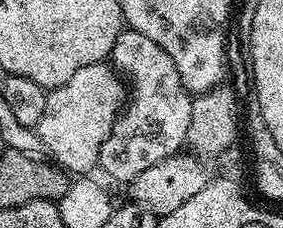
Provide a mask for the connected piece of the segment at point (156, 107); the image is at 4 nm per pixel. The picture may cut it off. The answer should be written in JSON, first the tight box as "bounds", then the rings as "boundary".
{"bounds":[98,29,192,185],"boundary":[[[123,29],[116,37],[116,45],[110,50],[109,62],[115,71],[124,76],[128,84],[128,98],[118,116],[114,120],[108,137],[98,150],[98,167],[110,179],[122,185],[130,184],[133,179],[140,177],[144,169],[156,165],[156,161],[164,161],[168,157],[179,154],[186,147],[188,137],[188,121],[192,121],[192,95],[187,91],[184,81],[180,81],[180,73],[176,73],[176,65],[172,57],[156,45],[156,41],[144,37],[144,33],[136,33]]]}

